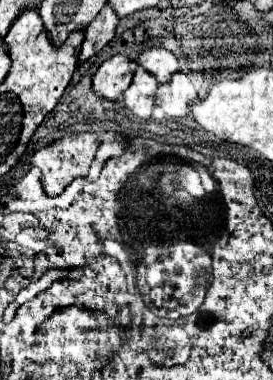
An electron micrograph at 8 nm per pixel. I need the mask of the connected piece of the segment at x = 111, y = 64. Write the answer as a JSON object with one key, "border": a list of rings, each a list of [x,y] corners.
{"border":[[[112,56],[100,64],[94,74],[92,90],[106,100],[120,100],[124,90],[132,84],[132,70],[126,56]]]}

